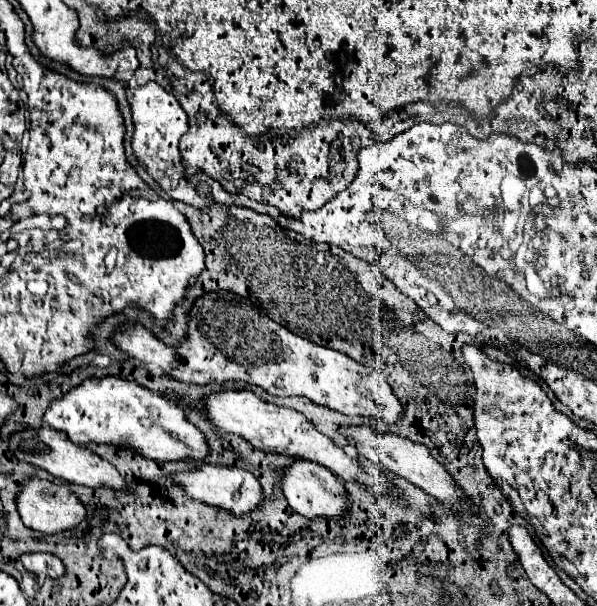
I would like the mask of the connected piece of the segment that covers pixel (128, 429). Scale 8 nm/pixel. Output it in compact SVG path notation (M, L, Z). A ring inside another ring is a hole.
M102 377L86 379L72 387L60 399L52 399L46 413L44 425L64 431L68 439L76 445L86 443L112 443L118 447L134 447L140 455L158 461L178 461L178 459L202 459L208 453L204 435L186 421L186 415L176 405L168 403L158 393L126 381L122 377Z

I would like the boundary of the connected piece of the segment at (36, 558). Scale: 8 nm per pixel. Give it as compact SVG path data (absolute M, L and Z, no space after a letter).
M24 553L20 555L20 561L30 573L44 573L50 579L64 575L64 563L52 553Z

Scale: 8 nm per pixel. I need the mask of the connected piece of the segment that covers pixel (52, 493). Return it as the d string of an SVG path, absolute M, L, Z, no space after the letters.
M32 475L24 481L24 485L16 497L16 507L18 507L18 513L24 521L24 525L30 529L42 531L42 533L58 533L64 529L72 529L86 517L84 505L78 501L78 497L70 489L66 489L64 485L44 481L36 475Z

